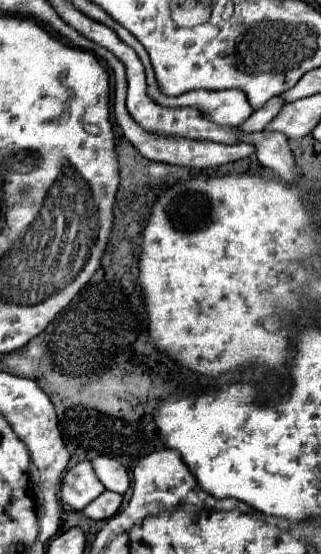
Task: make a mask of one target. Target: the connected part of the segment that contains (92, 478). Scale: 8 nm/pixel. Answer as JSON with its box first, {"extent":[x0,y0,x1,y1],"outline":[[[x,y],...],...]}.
{"extent":[59,461,105,511],"outline":[[[83,461],[65,473],[65,477],[61,481],[59,497],[73,511],[81,511],[81,509],[85,509],[87,503],[97,499],[103,491],[105,491],[105,487],[97,479],[91,461]]]}

